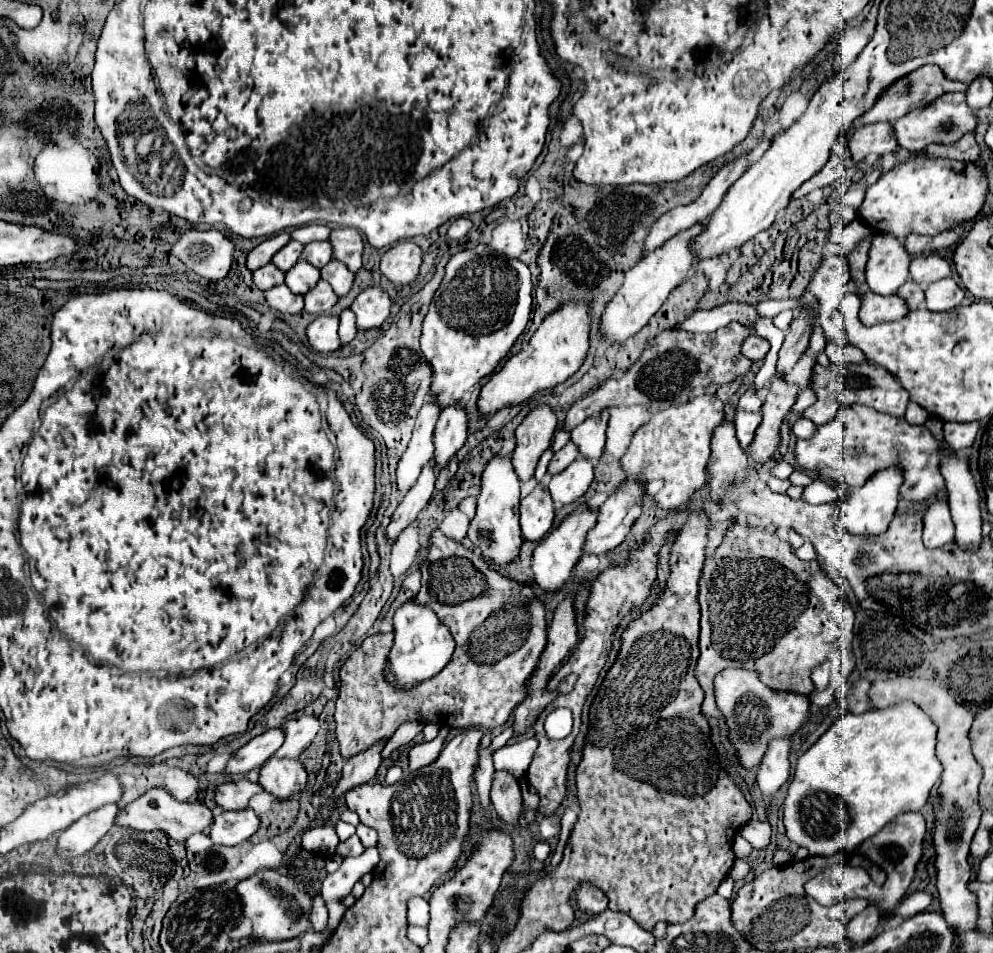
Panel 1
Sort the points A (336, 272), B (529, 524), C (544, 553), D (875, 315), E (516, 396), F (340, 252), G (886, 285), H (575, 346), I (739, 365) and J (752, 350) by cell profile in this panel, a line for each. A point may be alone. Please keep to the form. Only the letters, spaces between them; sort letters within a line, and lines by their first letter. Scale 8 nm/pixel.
A
B
C
D
E H
F
G
I
J

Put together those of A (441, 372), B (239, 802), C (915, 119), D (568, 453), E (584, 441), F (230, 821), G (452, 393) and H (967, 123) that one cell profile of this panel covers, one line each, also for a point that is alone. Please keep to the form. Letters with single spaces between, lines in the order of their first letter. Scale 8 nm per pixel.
A G
B
C H
D
E
F

